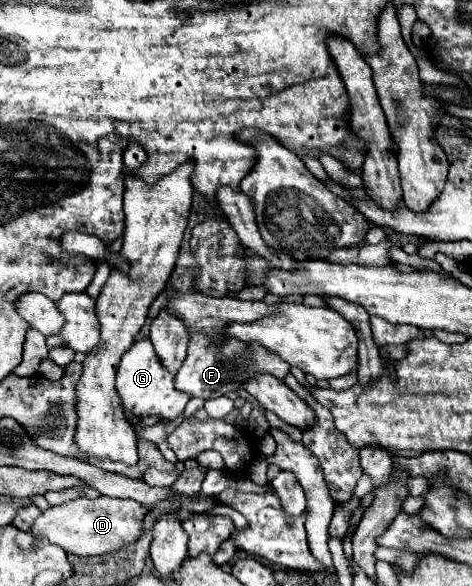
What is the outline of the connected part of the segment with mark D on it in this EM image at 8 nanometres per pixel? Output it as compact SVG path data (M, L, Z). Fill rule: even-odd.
M110 496L90 498L76 498L74 502L66 502L60 506L50 506L44 510L30 528L30 536L34 542L46 538L50 544L58 544L66 554L74 556L94 556L118 550L138 536L138 528L142 528L142 516L146 514L148 506L142 506L134 500L120 500Z

